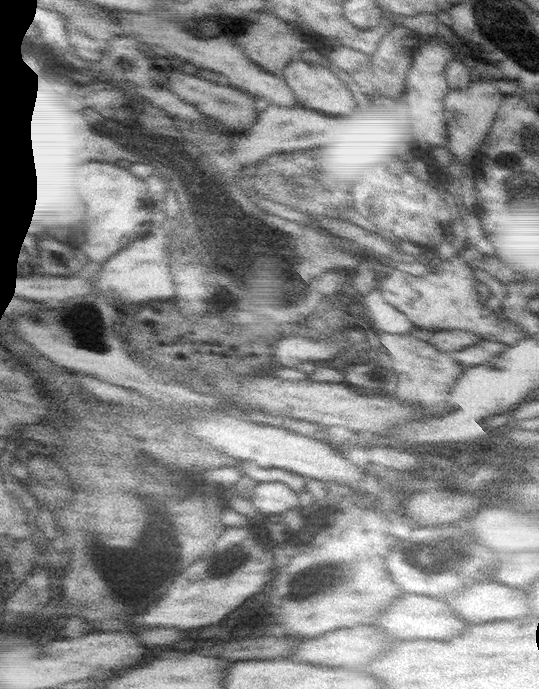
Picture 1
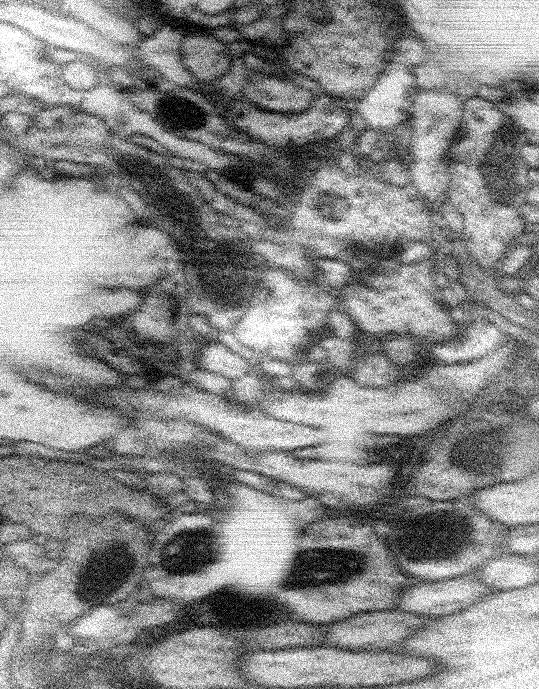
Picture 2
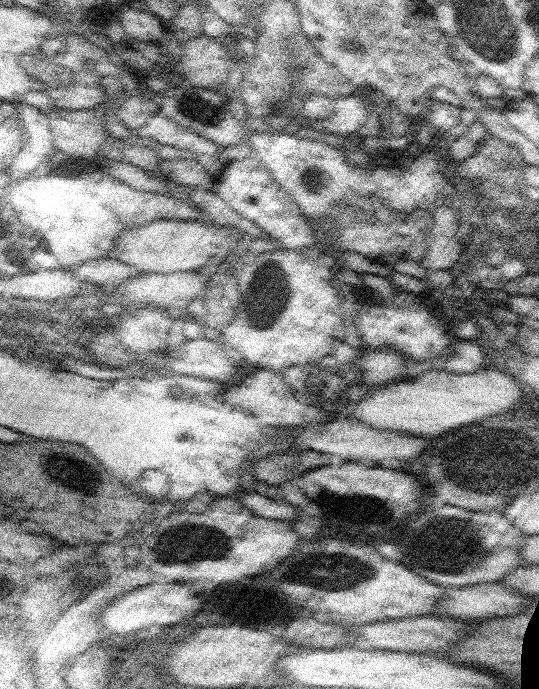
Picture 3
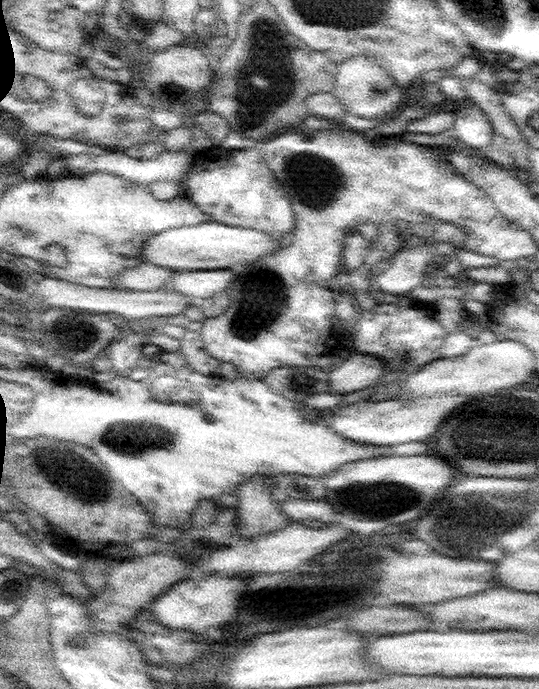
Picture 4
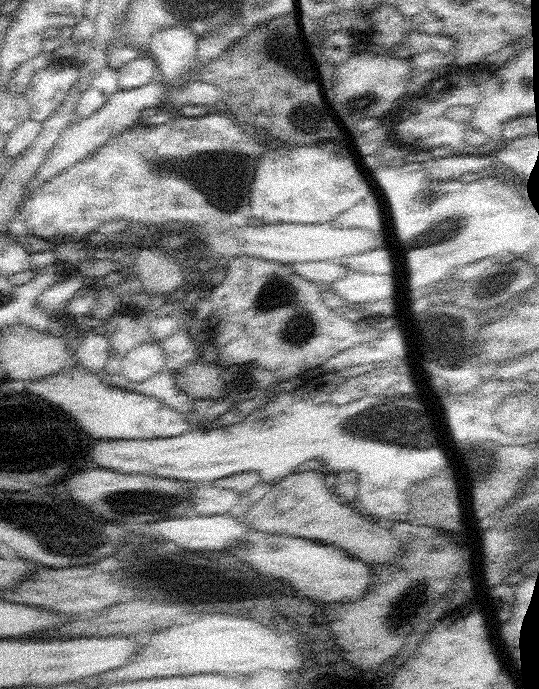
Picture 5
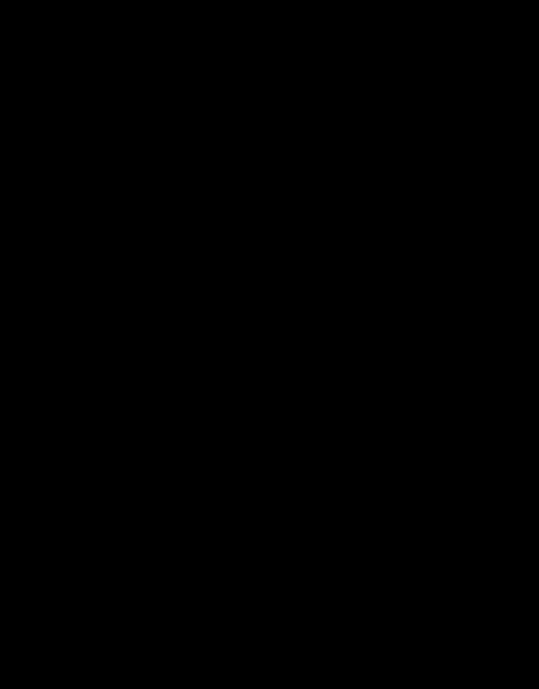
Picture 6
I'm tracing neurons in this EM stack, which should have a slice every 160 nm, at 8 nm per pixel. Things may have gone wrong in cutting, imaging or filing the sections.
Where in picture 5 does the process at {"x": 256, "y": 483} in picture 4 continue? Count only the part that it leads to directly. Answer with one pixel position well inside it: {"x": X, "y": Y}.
{"x": 295, "y": 505}

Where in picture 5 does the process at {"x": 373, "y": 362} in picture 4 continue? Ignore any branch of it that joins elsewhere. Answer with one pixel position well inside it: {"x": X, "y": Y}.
{"x": 201, "y": 381}

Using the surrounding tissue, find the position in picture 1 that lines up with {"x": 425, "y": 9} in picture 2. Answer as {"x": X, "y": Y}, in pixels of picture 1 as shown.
{"x": 455, "y": 13}

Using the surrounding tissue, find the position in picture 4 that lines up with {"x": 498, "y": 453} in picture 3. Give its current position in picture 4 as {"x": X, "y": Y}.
{"x": 501, "y": 424}

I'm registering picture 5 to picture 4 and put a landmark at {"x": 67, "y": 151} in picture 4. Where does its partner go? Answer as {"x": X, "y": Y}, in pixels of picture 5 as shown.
{"x": 449, "y": 156}

